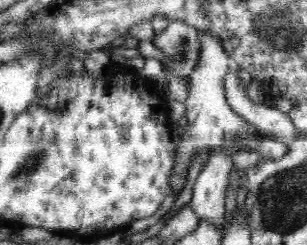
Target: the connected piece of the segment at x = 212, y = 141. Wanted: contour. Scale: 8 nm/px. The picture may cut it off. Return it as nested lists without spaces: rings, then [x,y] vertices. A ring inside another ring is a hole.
[[[204,31],[199,32],[202,39],[202,56],[199,58],[198,69],[190,82],[190,93],[185,101],[185,116],[187,125],[181,130],[180,146],[176,147],[176,160],[174,160],[173,173],[171,176],[171,187],[175,192],[181,192],[186,184],[188,168],[202,152],[208,148],[220,147],[226,140],[232,140],[234,135],[240,135],[247,131],[249,124],[246,124],[242,116],[232,110],[225,97],[223,86],[224,78],[230,70],[228,55],[224,47],[215,37],[211,37]]]

